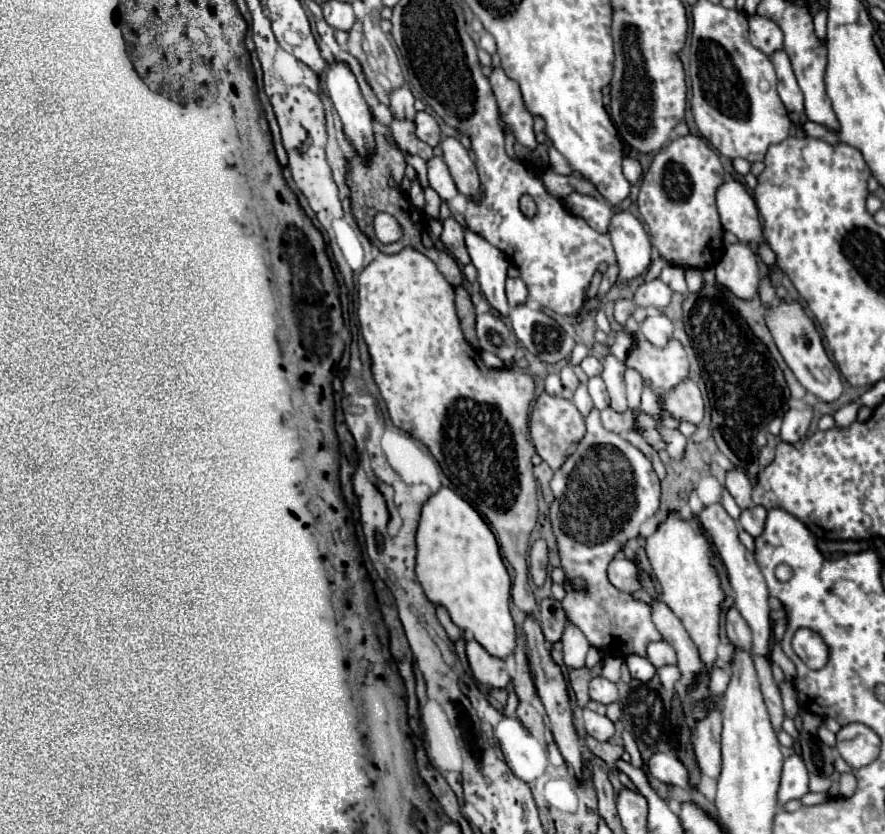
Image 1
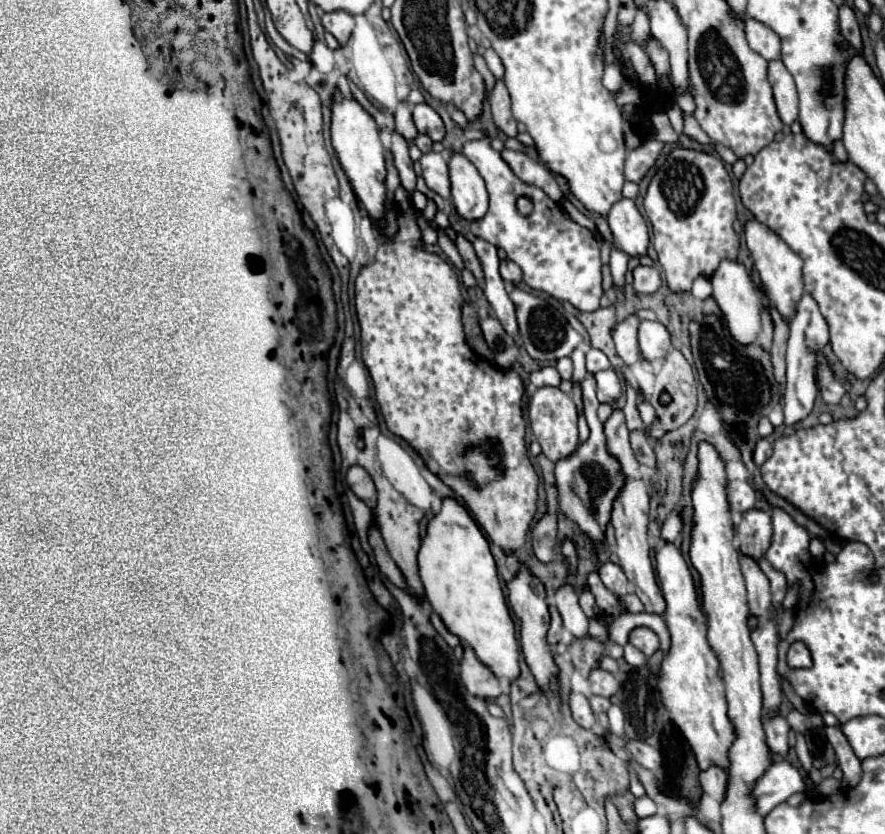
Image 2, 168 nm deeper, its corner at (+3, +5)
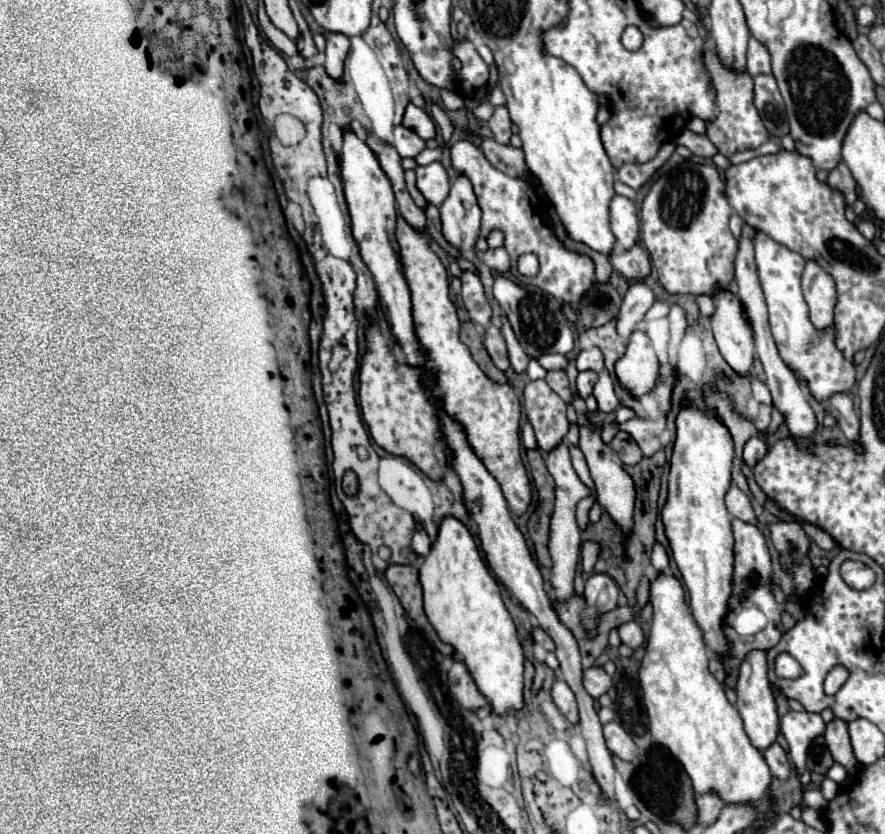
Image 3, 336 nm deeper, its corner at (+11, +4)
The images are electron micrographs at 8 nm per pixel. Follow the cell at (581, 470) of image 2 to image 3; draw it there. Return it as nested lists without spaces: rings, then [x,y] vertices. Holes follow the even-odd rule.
[[[587,370],[587,372],[579,372],[579,376],[577,376],[577,394],[585,400],[591,392],[593,392],[593,384],[595,384],[595,380],[597,380],[597,374],[595,372],[591,372],[591,370]]]

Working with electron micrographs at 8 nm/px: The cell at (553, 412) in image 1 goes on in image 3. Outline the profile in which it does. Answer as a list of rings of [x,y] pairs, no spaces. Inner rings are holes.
[[[535,380],[525,386],[525,410],[529,424],[535,430],[535,438],[539,444],[539,450],[551,452],[557,448],[567,430],[569,420],[565,414],[565,402],[549,388],[545,380]]]

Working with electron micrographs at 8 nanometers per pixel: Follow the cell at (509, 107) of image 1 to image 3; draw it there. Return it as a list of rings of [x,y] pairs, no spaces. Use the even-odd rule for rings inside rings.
[[[495,106],[495,112],[487,124],[489,124],[489,128],[499,144],[509,144],[511,120],[509,120],[509,112],[505,106]]]

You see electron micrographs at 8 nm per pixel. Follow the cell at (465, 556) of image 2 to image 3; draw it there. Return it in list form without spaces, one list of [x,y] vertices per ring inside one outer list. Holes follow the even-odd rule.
[[[445,516],[439,524],[439,532],[423,564],[419,566],[419,582],[423,586],[423,606],[431,626],[439,638],[453,646],[456,658],[467,664],[477,688],[487,696],[495,714],[505,714],[523,706],[523,648],[515,634],[515,624],[501,600],[501,590],[495,578],[489,574],[471,532],[453,516]]]

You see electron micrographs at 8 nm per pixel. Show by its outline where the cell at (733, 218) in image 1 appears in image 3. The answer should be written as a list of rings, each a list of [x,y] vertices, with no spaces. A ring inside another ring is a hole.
[[[757,232],[753,236],[753,248],[755,248],[759,282],[769,308],[769,326],[781,358],[789,364],[789,368],[795,374],[807,380],[809,392],[817,400],[827,400],[831,394],[841,390],[849,392],[855,384],[855,366],[849,364],[843,358],[843,354],[835,348],[833,328],[825,332],[817,332],[809,322],[807,304],[801,294],[801,274],[805,268],[805,258],[777,244],[763,232]]]

